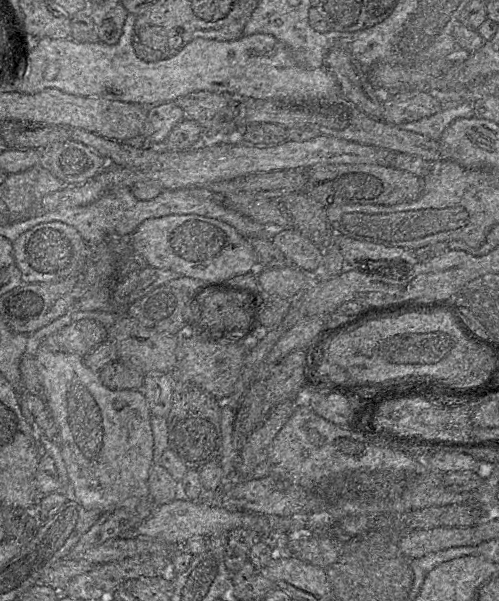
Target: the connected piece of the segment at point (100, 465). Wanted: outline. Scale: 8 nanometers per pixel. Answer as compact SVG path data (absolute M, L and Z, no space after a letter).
M39 346L35 356L38 370L42 376L42 383L45 389L45 402L60 429L61 443L60 448L62 457L66 465L68 477L70 480L69 495L78 501L85 509L98 509L102 513L108 512L121 505L128 499L139 499L150 496L148 488L148 477L153 465L153 434L151 430L151 412L147 401L141 390L124 389L111 390L100 380L99 373L92 371L85 365L84 358L71 353L52 352L45 347Z

